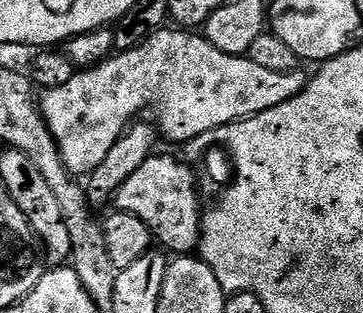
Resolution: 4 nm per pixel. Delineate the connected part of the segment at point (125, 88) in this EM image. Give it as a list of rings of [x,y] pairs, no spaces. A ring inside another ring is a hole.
[[[164,26],[159,31],[154,32],[148,40],[138,44],[133,50],[125,50],[124,52],[116,51],[114,54],[108,56],[107,59],[101,61],[101,63],[93,65],[92,68],[84,68],[76,71],[75,76],[69,78],[69,82],[65,82],[65,86],[46,89],[41,96],[41,107],[45,122],[57,142],[65,166],[69,169],[72,176],[86,178],[90,176],[93,170],[97,170],[97,166],[101,166],[105,154],[109,154],[109,150],[113,150],[113,142],[117,142],[117,138],[121,138],[121,134],[127,131],[132,121],[138,117],[135,115],[138,112],[145,111],[146,108],[151,108],[152,114],[155,115],[153,120],[157,125],[158,135],[162,139],[164,136],[165,139],[172,140],[175,144],[183,144],[186,140],[187,143],[195,141],[198,136],[210,137],[218,128],[223,128],[226,124],[234,124],[237,120],[248,120],[250,116],[256,116],[265,110],[273,110],[273,106],[281,106],[281,102],[289,102],[289,98],[301,94],[301,90],[307,84],[308,79],[308,73],[303,73],[303,70],[277,74],[274,70],[265,70],[261,66],[256,66],[246,56],[234,56],[233,54],[225,54],[225,50],[217,50],[217,46],[210,44],[206,36],[202,34],[196,34],[191,30],[180,30],[175,26]]]

